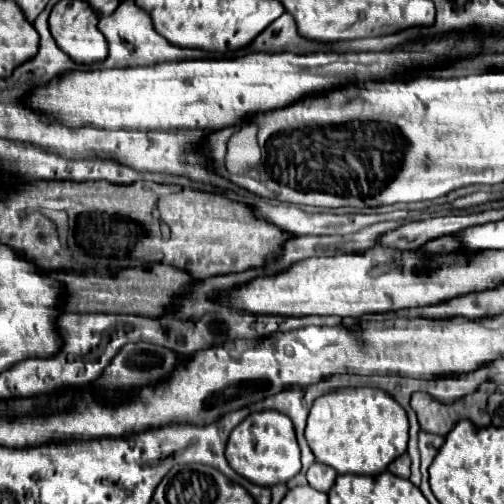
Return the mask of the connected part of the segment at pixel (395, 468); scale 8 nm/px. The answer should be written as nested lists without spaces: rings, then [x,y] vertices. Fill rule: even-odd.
[[[407,454],[395,458],[391,464],[389,464],[389,472],[395,474],[395,476],[401,476],[401,478],[409,478],[409,466],[411,466],[411,460]]]

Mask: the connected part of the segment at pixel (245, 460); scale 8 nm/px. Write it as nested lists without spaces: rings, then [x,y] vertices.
[[[263,410],[249,414],[233,432],[227,442],[225,450],[229,466],[243,478],[251,480],[257,486],[275,486],[285,484],[301,470],[301,452],[295,438],[295,428],[289,416],[275,412],[275,410]]]

